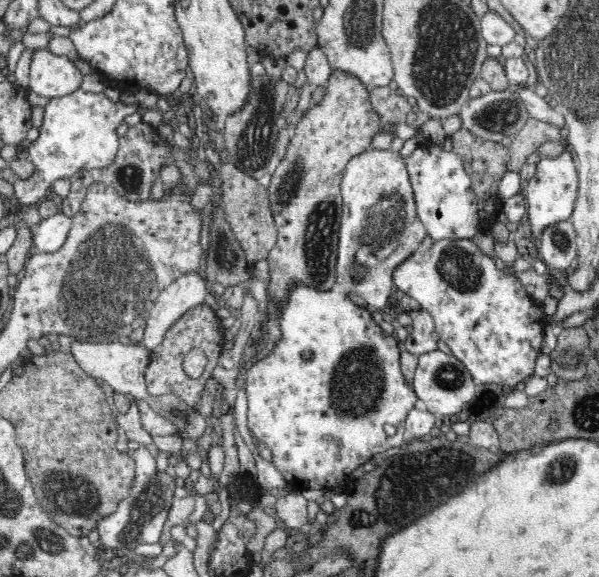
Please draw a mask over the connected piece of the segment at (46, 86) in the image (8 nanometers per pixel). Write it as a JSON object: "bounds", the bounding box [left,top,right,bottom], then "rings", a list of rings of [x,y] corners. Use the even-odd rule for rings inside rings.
{"bounds":[28,50,82,97],"rings":[[[49,50],[31,53],[28,88],[42,97],[62,97],[74,93],[82,83],[82,73],[68,57]]]}

